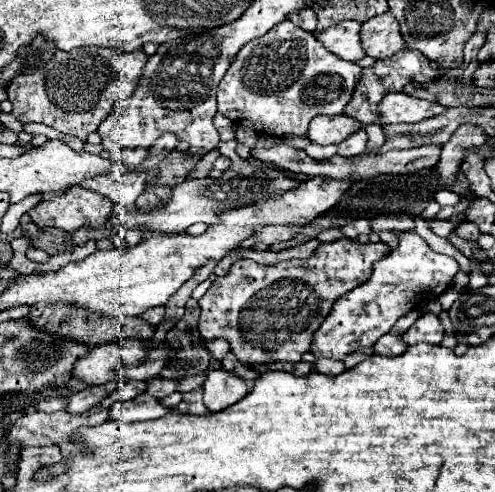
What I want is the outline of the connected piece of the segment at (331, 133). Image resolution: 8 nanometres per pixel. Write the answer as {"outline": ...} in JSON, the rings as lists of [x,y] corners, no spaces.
{"outline":[[[333,115],[333,117],[317,117],[313,123],[309,123],[307,137],[315,145],[331,145],[341,143],[349,135],[353,135],[361,125],[347,117],[347,115]]]}

